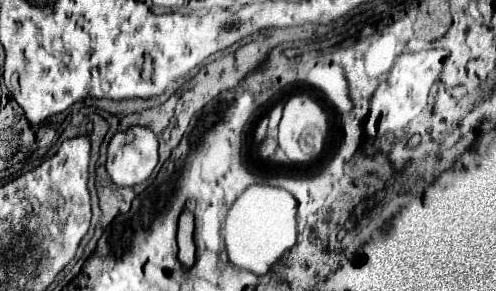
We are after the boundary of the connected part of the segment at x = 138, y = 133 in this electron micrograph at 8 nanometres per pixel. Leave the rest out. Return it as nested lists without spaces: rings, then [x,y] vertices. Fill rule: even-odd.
[[[134,125],[134,127],[128,127],[126,131],[118,131],[110,139],[106,167],[108,167],[108,175],[112,177],[112,181],[116,185],[132,187],[136,183],[146,181],[150,177],[152,169],[156,167],[156,163],[158,163],[158,137],[150,127]]]

